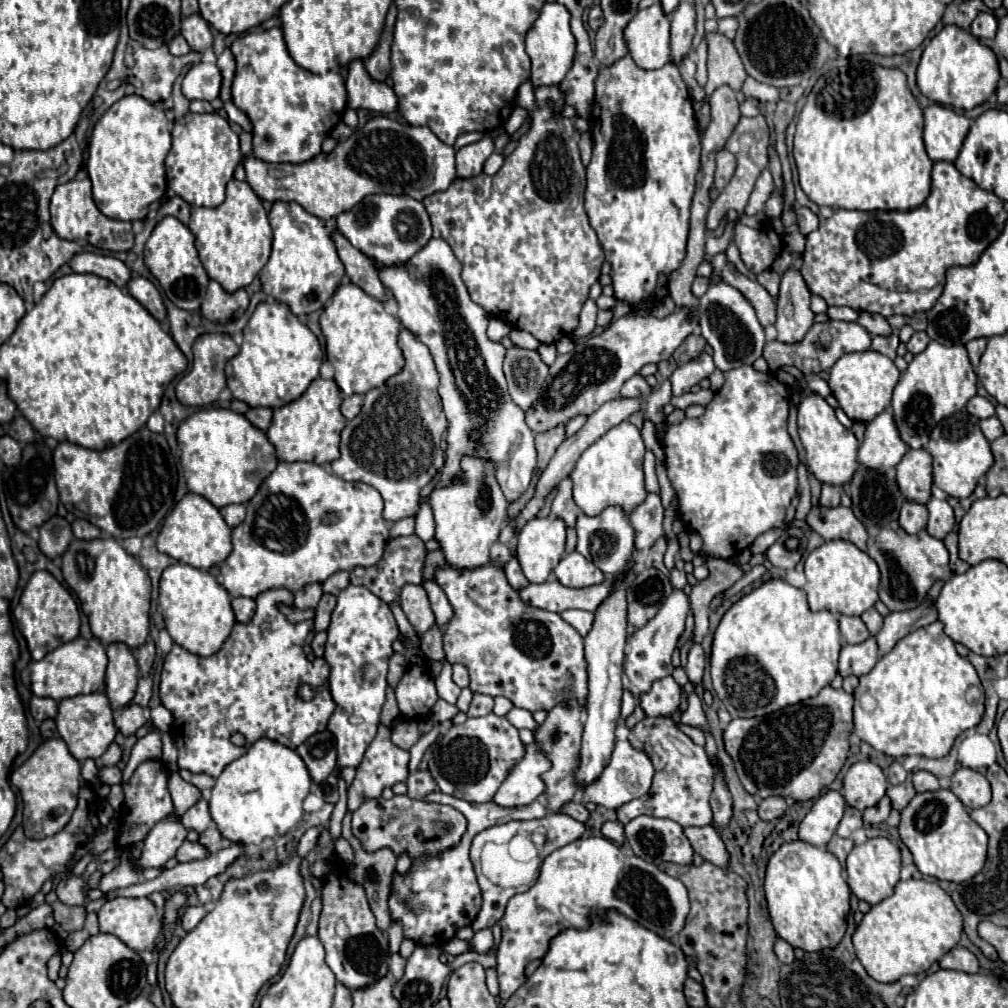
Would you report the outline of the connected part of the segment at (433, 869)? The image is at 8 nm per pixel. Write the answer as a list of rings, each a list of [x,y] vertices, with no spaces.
[[[430,792],[426,802],[438,802],[438,804],[448,804],[456,808],[458,812],[464,814],[468,828],[458,842],[458,846],[438,852],[438,854],[422,854],[412,860],[412,866],[406,874],[394,872],[392,880],[392,892],[388,898],[390,906],[390,916],[392,922],[402,924],[404,938],[414,940],[416,944],[434,944],[434,946],[444,946],[450,938],[456,936],[456,932],[462,926],[468,926],[474,922],[482,908],[482,892],[472,868],[472,862],[468,858],[468,850],[472,844],[472,838],[490,826],[508,822],[512,816],[512,808],[500,808],[496,802],[486,802],[486,804],[476,804],[468,800],[460,800],[454,796],[448,796],[444,792]]]

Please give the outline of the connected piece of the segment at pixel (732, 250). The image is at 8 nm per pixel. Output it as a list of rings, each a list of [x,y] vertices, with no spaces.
[[[734,240],[730,242],[730,246],[728,246],[728,250],[726,250],[726,256],[728,256],[728,260],[730,262],[734,262],[736,264],[736,268],[742,272],[742,274],[746,274],[746,276],[750,276],[750,278],[756,278],[752,272],[748,272],[748,268],[742,264],[742,258],[740,258],[740,252],[738,252],[738,248],[736,248],[736,244],[734,244]]]

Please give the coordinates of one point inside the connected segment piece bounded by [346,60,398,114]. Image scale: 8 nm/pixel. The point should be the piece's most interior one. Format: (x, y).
(362, 93)

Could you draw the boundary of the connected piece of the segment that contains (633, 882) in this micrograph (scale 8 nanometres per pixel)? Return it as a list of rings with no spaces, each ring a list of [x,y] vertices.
[[[580,838],[546,856],[536,884],[510,898],[500,920],[502,942],[496,954],[500,998],[508,1000],[526,982],[526,964],[548,952],[552,936],[564,928],[588,928],[590,914],[602,914],[612,908],[666,940],[680,934],[690,910],[688,894],[680,880],[660,872],[656,864],[622,854],[620,848],[606,838]]]

